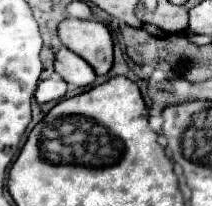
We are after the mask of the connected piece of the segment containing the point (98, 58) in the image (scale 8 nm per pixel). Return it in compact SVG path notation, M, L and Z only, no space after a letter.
M65 19L59 25L59 37L67 49L83 57L97 75L107 75L113 67L113 41L109 29L97 21Z

